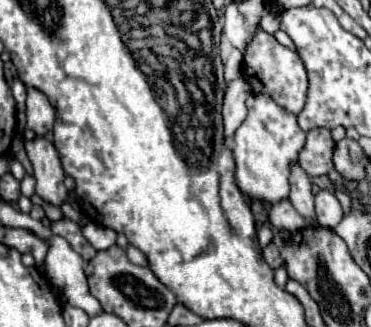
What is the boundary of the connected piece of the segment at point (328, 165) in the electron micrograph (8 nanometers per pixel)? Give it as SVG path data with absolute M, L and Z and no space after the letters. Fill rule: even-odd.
M315 128L307 133L307 140L303 151L299 153L299 165L301 169L311 175L327 175L333 169L333 149L335 149L334 140L321 140L323 132L329 133L326 128Z

